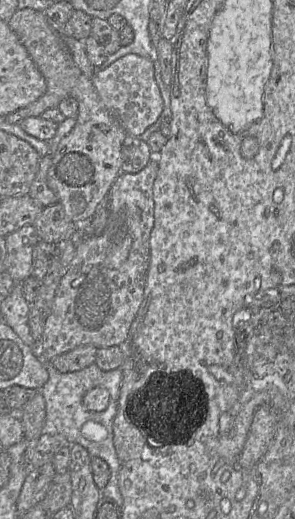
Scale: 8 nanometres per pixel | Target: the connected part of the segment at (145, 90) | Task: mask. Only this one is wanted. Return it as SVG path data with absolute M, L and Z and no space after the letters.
M127 54L104 69L97 69L92 83L106 109L116 118L128 135L141 136L161 115L164 102L155 80L153 58Z

